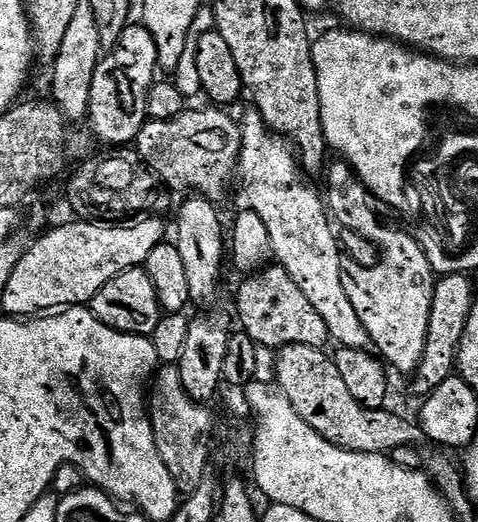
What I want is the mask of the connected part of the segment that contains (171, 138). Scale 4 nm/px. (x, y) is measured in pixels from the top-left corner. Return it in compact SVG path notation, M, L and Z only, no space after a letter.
M193 108L186 109L184 114L175 116L171 120L163 120L162 122L154 122L152 120L146 121L145 127L139 132L137 141L135 143L135 149L137 155L141 157L141 161L161 179L162 183L170 191L176 192L176 190L189 190L190 195L200 196L210 200L221 200L221 197L229 190L229 185L234 185L235 175L237 174L237 161L239 160L239 152L241 151L241 127L239 125L238 119L236 117L232 118L232 113L226 112L221 108L208 108L209 110L193 110Z

